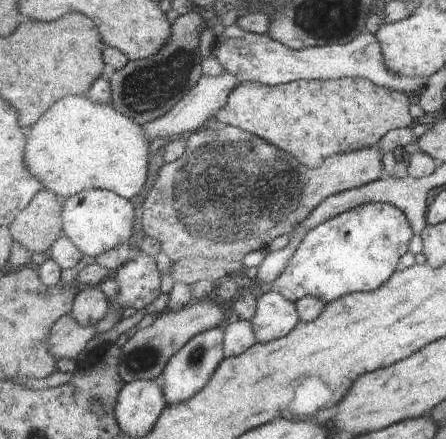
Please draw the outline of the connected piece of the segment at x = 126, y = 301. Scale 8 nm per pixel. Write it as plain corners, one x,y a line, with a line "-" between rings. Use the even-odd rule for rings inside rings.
134,251
132,260
117,268
113,277
119,284
116,297
119,309
143,310
163,295
159,266
155,258
145,252

